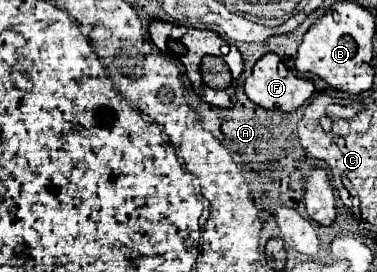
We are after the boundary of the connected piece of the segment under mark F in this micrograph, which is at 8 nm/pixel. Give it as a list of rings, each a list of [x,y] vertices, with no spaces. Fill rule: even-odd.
[[[266,54],[266,56],[262,56],[256,62],[252,74],[246,80],[244,92],[260,108],[266,108],[266,110],[282,110],[282,112],[296,112],[314,94],[314,84],[310,80],[298,78],[292,70],[288,70],[284,66],[284,62],[282,62],[280,56]]]

